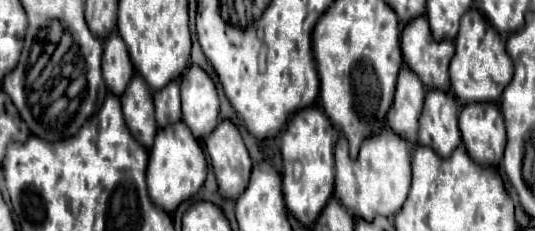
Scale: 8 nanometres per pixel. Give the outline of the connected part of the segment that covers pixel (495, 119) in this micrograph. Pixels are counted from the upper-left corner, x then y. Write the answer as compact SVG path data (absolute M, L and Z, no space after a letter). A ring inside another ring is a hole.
M494 102L466 104L460 112L462 142L472 160L482 166L498 166L506 146L506 126Z

